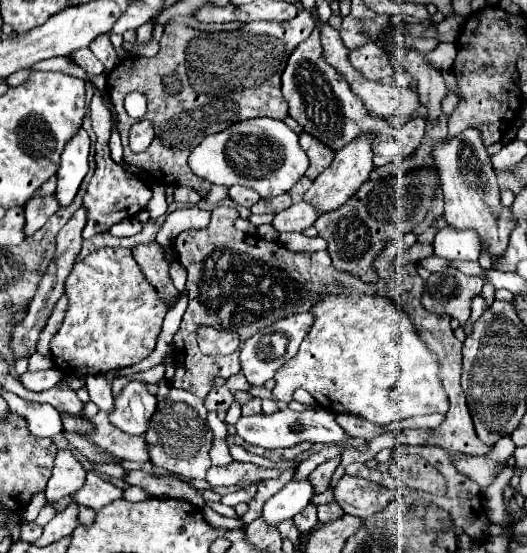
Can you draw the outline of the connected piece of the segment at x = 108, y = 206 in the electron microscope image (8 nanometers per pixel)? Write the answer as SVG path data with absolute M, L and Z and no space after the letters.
M94 95L92 103L90 103L90 119L92 119L94 133L98 135L98 141L96 141L96 171L88 185L88 193L84 197L84 207L86 207L86 227L82 231L84 239L90 239L98 233L106 233L106 231L110 231L112 225L116 225L128 217L134 217L148 205L148 201L152 197L152 191L140 179L130 179L124 173L124 169L110 159L110 151L108 151L110 111L104 107L100 95Z

